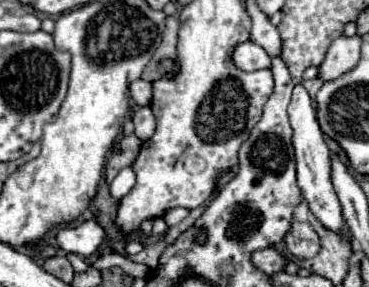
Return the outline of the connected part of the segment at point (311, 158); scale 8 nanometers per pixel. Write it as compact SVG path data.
M296 83L296 87L294 87L288 115L290 115L290 125L294 131L292 141L294 141L294 149L296 149L296 161L298 161L298 187L302 189L304 201L308 203L310 211L320 219L320 223L324 227L328 227L332 231L344 231L346 223L342 217L338 197L332 189L332 181L330 181L330 149L324 143L324 135L322 135L322 129L316 119L316 109L312 107L312 99L302 83Z

